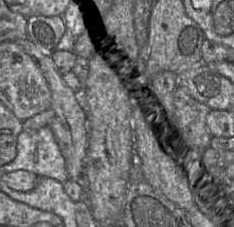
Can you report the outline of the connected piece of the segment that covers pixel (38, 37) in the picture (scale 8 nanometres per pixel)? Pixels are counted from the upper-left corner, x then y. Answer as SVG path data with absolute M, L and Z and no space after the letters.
M31 16L27 18L27 35L42 50L51 53L56 49L67 28L62 16Z

